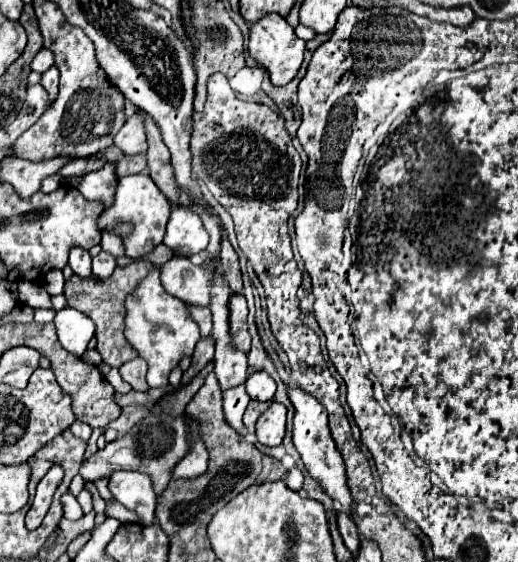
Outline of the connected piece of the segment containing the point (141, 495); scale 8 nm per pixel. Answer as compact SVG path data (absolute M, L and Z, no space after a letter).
M114 472L114 476L110 476L108 488L114 500L118 500L128 510L134 510L146 526L154 524L156 494L150 476L142 472Z

